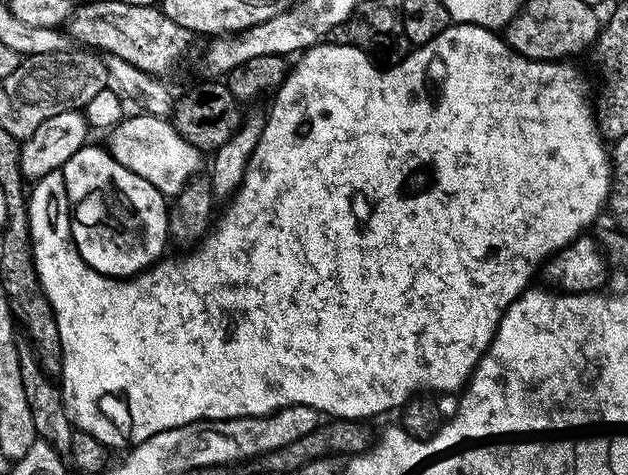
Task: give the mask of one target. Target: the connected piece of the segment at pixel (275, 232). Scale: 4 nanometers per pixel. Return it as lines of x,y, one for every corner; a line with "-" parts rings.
449,24
442,35
430,39
430,43
415,46
412,54
401,65
392,65
389,69
379,69
374,62
368,61
365,50
359,45
338,45
335,43
319,43
305,49
299,54
297,65
293,64
288,71
288,77
271,98
272,109
267,110
265,129
262,131
258,145
254,147
249,156
248,165
245,167
244,178
234,196
225,204
224,214
211,226
210,232
199,242
184,258
165,256
156,262
151,269
136,274
131,279
119,277
107,277
98,271
94,271
84,262
78,247
72,238
72,215
66,204
66,194
63,184
44,185
48,183
36,183
30,189
28,197
28,226
32,236
32,254
36,264
37,277
41,283
41,289
49,300
57,319
58,333
61,335
62,351
64,352
64,370
62,374
62,400
65,410
75,428
81,433
94,435
102,444
113,450
127,450
133,445
150,439
150,435
158,435
158,431
166,431
174,427
189,425
195,421
225,421
226,419
238,419
239,417
264,417
268,413
277,413
279,409
285,409
291,405
301,405
317,410
320,415
326,415
332,419
345,421
359,421
376,417
387,409
399,410
405,403
417,395
436,393
459,394
464,386
472,379
472,372
481,356
488,352
488,346
492,344
492,336
500,326
502,315
507,311
512,302
519,299
520,294
533,284
532,276
536,268
543,266
548,258
554,256
559,249
565,249
571,241
576,240
585,232
584,229
600,213
600,208
605,208
609,193
612,192
612,162
610,149
602,136
602,130
598,124
594,105
588,102
588,85
584,77
572,66
571,60
563,61
535,61
524,57
521,53
515,53
503,36
497,35
491,29
482,26

